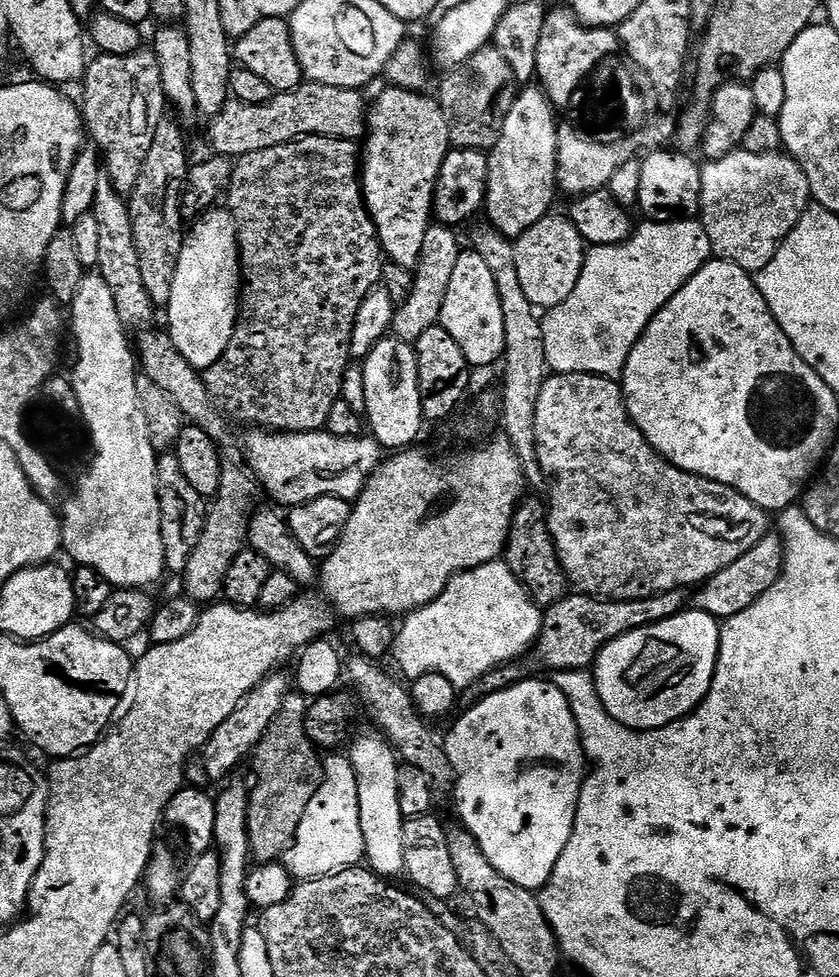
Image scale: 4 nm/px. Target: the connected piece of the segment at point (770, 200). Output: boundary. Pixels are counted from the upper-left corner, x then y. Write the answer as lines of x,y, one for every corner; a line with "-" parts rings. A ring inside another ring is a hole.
743,150
726,154
721,160
709,160
701,167
702,198
700,199
699,227
706,230
715,259
734,262
742,270
753,274
762,271
766,262
778,254
782,242
798,226
802,214
812,200
812,191
808,185
802,166
794,157
783,151
770,154
750,154

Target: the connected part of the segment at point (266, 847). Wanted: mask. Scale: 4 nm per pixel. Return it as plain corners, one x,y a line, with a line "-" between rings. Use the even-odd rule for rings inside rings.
289,691
287,698
282,702
282,710
278,710
274,722
270,722
266,734
260,739
250,757
252,772
256,775
256,785
251,785
248,798
248,837
252,860
257,865
275,864
287,857
290,846
296,843
296,831
306,812
306,806
310,805
310,800
322,784
324,761
306,730
309,703
309,697
303,692

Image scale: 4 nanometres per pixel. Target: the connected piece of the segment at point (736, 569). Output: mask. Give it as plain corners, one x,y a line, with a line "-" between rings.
775,530
765,532
753,548
738,558
738,562
730,562
726,570
718,570
718,574
695,589
695,611
705,612
716,621
723,622
734,614
742,614
742,610
750,610
750,606
754,606
754,602
758,602
758,598
762,598
762,594
766,594
774,582
778,582
780,573
784,571
784,542
785,537
779,536

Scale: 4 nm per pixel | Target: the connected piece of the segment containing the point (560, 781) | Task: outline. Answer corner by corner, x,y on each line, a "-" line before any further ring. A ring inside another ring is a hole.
525,678
498,694
490,694
467,711
446,736
448,757
456,774
454,801
459,823
474,834
482,854
490,858
490,866
502,878
539,890
554,874
554,866
562,858
566,842
570,842
586,775
584,747
580,745
570,702
555,682

